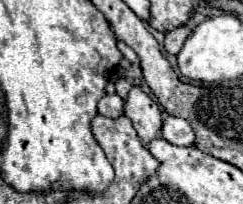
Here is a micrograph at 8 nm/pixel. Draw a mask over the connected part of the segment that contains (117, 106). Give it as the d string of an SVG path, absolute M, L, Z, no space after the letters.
M107 94L99 100L99 114L107 118L119 118L125 112L123 106L125 106L123 98L119 98L117 94Z

